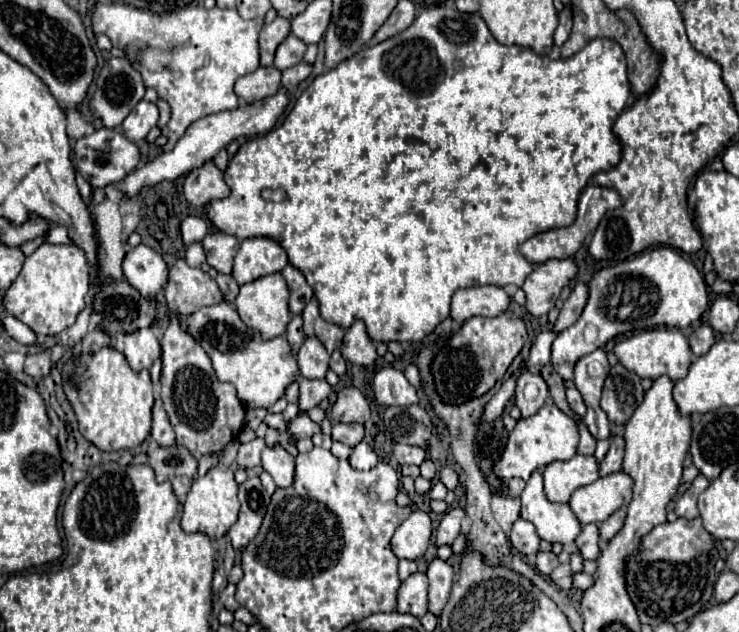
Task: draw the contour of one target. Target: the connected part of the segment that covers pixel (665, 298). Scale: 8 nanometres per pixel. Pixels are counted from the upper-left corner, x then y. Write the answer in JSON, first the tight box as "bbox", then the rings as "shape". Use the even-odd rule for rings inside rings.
{"bbox":[551,246,709,380],"shape":[[[657,246],[625,262],[599,270],[589,282],[589,302],[581,318],[561,332],[551,348],[551,366],[563,380],[573,378],[575,362],[625,332],[643,332],[655,326],[687,328],[701,318],[709,304],[707,284],[697,268],[677,250]]]}

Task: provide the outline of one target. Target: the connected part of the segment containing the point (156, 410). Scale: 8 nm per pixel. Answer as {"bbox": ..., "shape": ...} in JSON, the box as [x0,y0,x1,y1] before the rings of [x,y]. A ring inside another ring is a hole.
{"bbox":[151,398,175,446],"shape":[[[157,398],[155,406],[153,406],[153,428],[151,428],[151,436],[161,444],[161,446],[171,446],[175,444],[175,432],[169,424],[167,412],[163,410],[163,400]]]}

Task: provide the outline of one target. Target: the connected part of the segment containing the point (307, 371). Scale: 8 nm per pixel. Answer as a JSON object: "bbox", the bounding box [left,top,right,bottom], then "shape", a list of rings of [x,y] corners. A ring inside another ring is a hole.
{"bbox":[297,336,329,378],"shape":[[[307,336],[297,352],[299,372],[303,378],[325,378],[329,370],[329,354],[317,336]]]}

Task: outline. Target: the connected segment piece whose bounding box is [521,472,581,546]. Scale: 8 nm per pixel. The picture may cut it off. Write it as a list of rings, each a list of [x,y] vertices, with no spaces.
[[[533,472],[533,476],[529,476],[527,486],[521,492],[521,504],[521,516],[537,528],[537,534],[543,540],[571,546],[579,536],[581,524],[569,504],[555,504],[547,500],[541,472]]]

